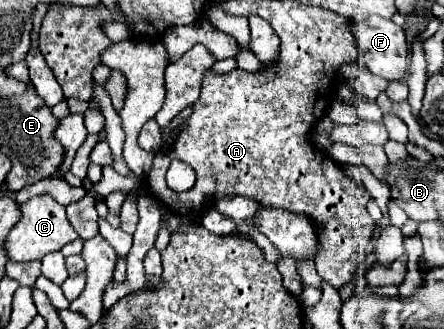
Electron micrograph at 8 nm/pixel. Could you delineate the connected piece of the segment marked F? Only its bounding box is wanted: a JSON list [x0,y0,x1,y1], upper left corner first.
[350,17,408,81]

